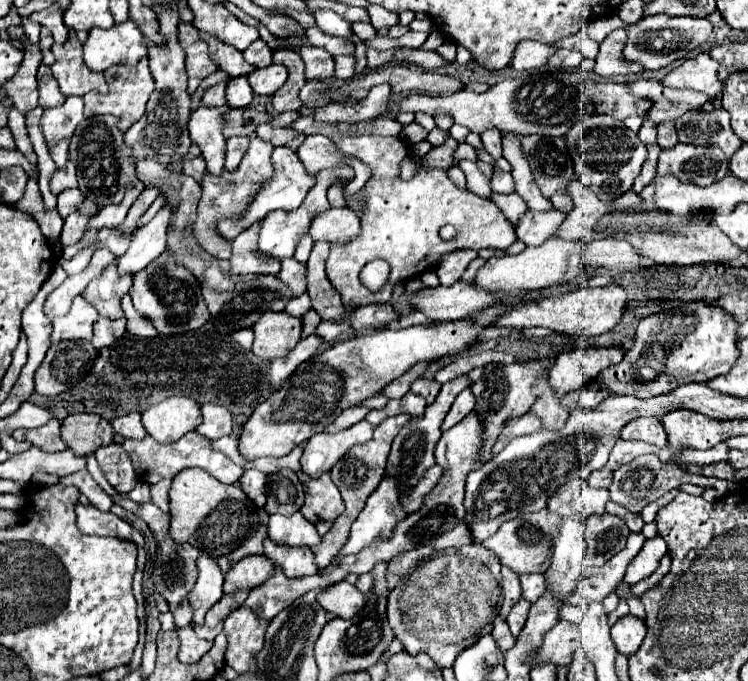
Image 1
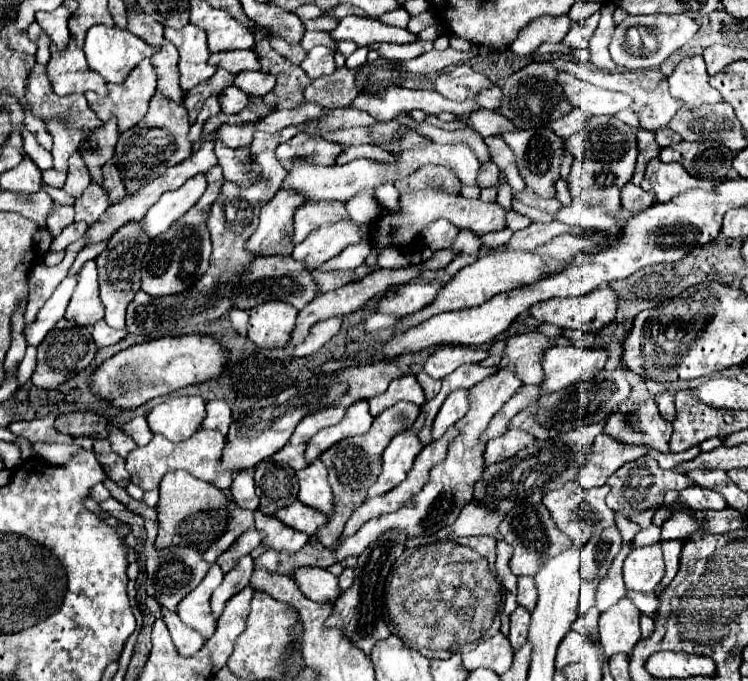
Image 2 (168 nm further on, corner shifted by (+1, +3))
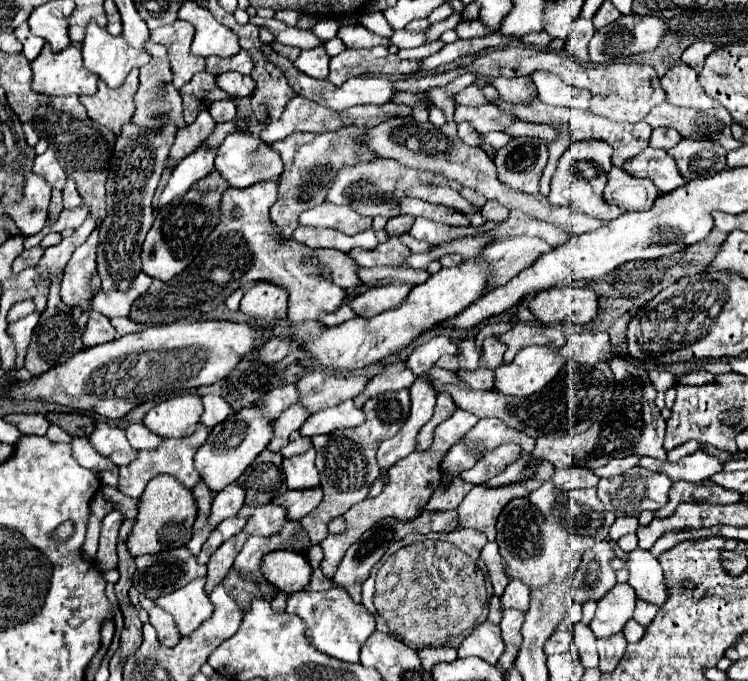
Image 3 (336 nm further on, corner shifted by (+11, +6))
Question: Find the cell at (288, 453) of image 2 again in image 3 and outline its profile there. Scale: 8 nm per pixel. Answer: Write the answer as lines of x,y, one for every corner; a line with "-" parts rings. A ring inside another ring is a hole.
292,434
288,446
282,448
282,456
294,456
294,454
302,454
312,446
312,440
309,437
300,436
300,434

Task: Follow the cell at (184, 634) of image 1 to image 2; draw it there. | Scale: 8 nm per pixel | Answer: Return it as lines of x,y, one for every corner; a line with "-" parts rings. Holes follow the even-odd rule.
162,609
162,615
164,615
164,623
168,625
172,641
174,641
180,655
192,657
196,651
202,649
202,645
206,643
206,639
202,635
198,635
192,627
186,627
176,613

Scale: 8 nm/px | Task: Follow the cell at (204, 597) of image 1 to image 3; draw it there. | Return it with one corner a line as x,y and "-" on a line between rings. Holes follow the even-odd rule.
196,578
184,588
156,598
156,606
174,616
180,636
194,632
214,610
208,594
204,592
204,578

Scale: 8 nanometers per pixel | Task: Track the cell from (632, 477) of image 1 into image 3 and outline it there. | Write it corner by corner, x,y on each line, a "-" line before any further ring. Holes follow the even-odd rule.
630,468
616,478
600,480
600,500
610,504
616,514
638,516
644,510
656,512
668,504
668,490
672,480
660,476
660,472
648,472
646,468

